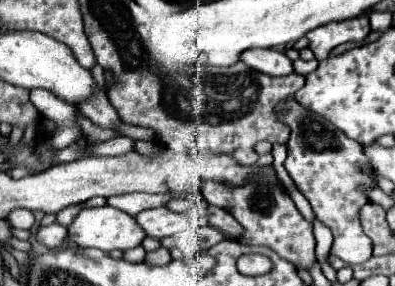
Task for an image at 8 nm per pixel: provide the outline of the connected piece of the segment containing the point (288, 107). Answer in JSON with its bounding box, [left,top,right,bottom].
[277,100,377,264]

